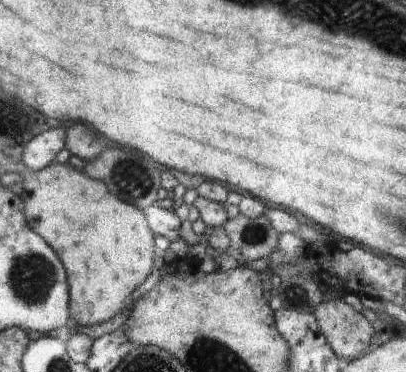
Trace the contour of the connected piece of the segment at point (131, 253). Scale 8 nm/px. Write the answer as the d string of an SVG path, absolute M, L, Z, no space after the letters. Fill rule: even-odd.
M54 161L46 169L36 171L22 180L25 189L23 198L27 208L29 227L42 239L54 243L54 251L62 255L66 271L70 271L69 307L72 317L80 326L95 326L105 323L120 311L130 293L146 281L152 271L154 237L146 225L146 217L138 207L132 207L112 195L102 181L90 179L76 171L68 162Z

